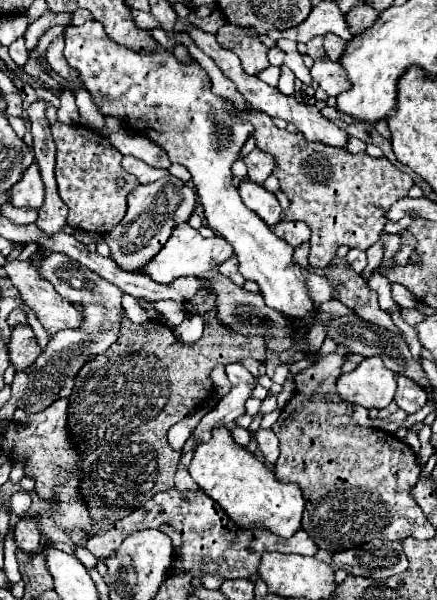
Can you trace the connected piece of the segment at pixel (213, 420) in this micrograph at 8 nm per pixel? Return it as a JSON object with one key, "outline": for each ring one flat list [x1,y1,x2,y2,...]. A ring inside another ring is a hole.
{"outline":[[234,385,232,391,222,399,218,401,218,405,208,411,200,423,196,425,196,429,192,431,192,439,196,441,196,445,204,443,204,441,210,441,210,433,214,427,222,427,222,425,228,425,228,423,234,423,240,415,246,413,244,409,244,403,246,399,252,395,252,387,250,385]]}

